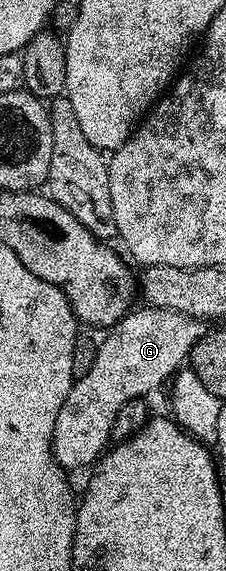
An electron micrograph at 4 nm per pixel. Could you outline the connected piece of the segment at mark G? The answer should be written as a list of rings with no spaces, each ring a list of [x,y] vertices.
[[[150,306],[132,309],[112,327],[109,336],[98,343],[95,361],[86,376],[77,378],[68,393],[67,400],[59,410],[53,429],[53,458],[62,469],[71,470],[83,465],[90,466],[104,453],[112,437],[115,415],[122,405],[135,398],[146,397],[148,393],[166,382],[188,361],[194,345],[209,331],[208,325],[199,318],[169,309],[155,309]]]

